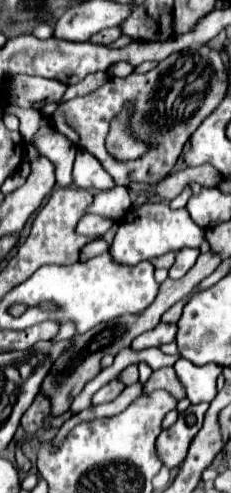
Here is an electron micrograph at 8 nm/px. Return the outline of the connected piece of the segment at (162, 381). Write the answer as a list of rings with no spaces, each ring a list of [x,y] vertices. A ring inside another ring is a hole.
[[[163,367],[163,369],[153,371],[153,375],[149,377],[149,381],[143,387],[145,393],[153,393],[157,389],[167,389],[177,401],[185,399],[183,385],[179,385],[179,379],[175,377],[175,369],[173,367]]]

